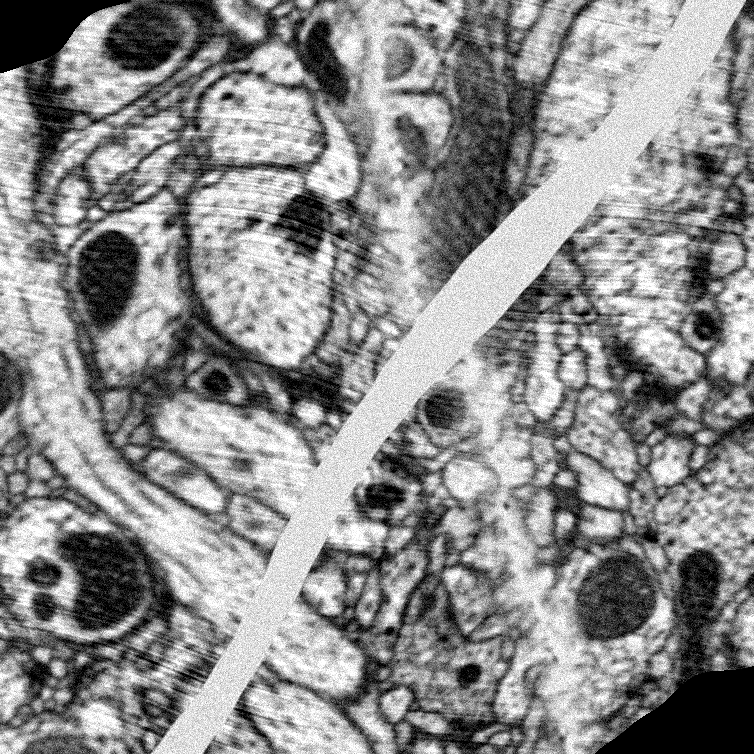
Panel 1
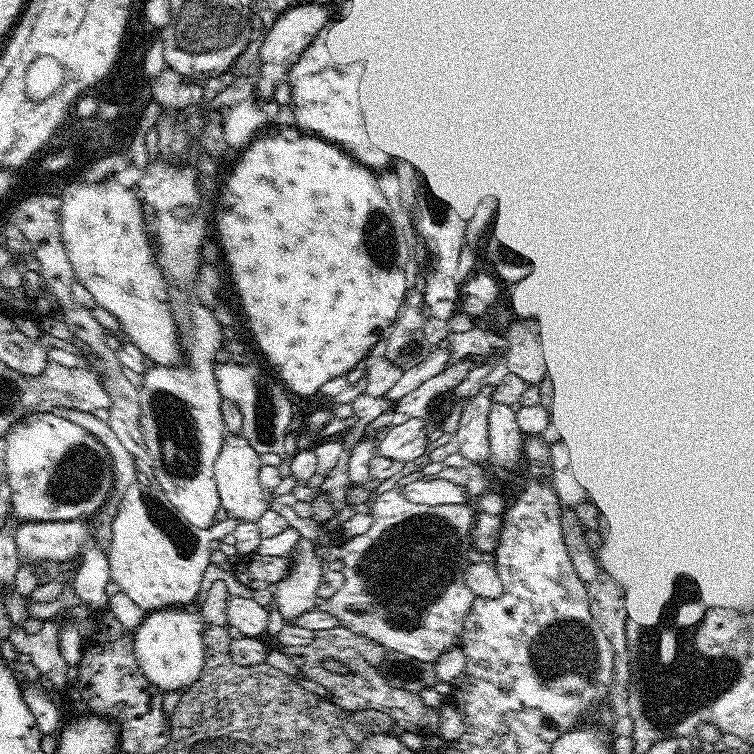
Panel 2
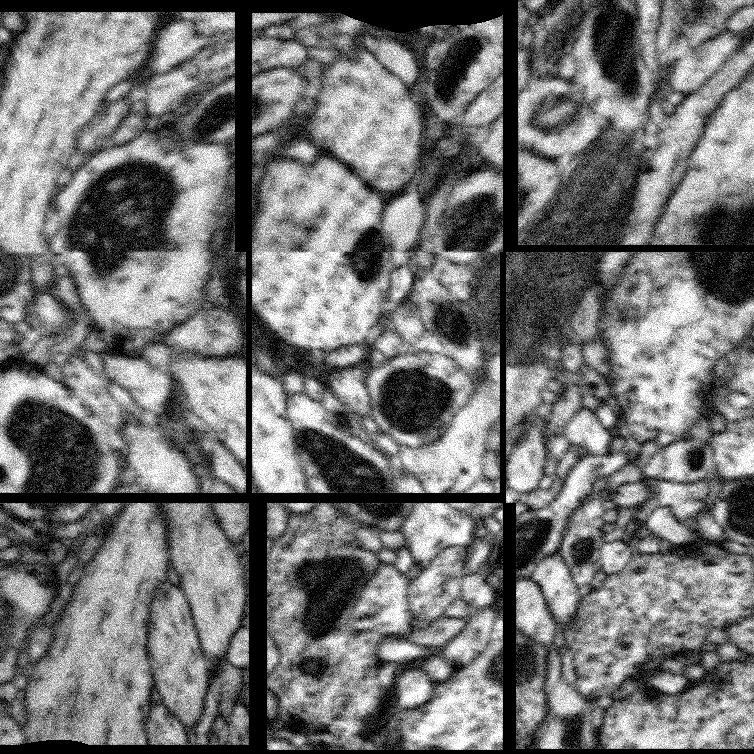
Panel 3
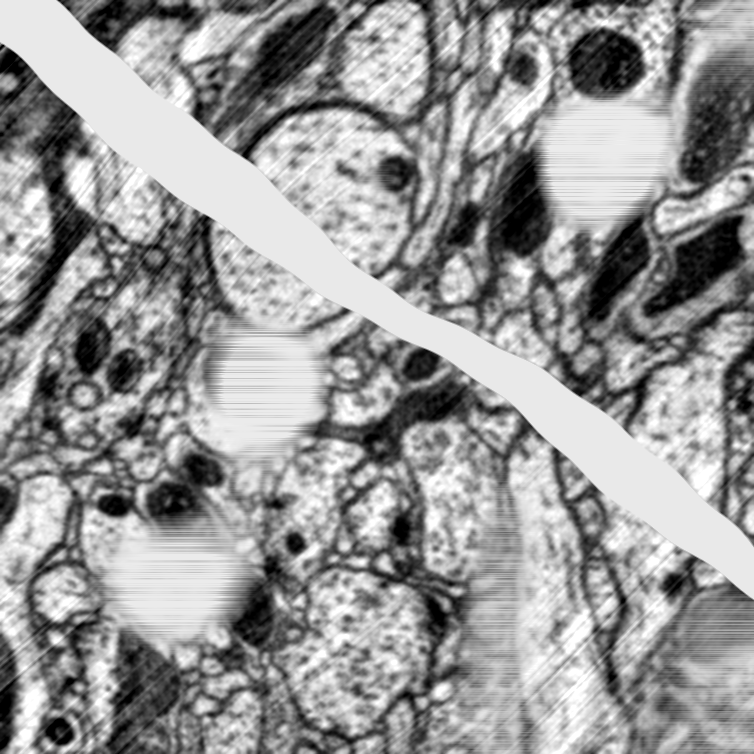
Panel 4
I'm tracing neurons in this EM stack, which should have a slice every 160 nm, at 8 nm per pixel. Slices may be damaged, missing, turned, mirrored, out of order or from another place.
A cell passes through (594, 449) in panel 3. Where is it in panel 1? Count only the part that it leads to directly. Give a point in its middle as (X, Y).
(573, 372)

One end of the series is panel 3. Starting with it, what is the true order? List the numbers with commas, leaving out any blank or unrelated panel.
3, 1, 2, 4

